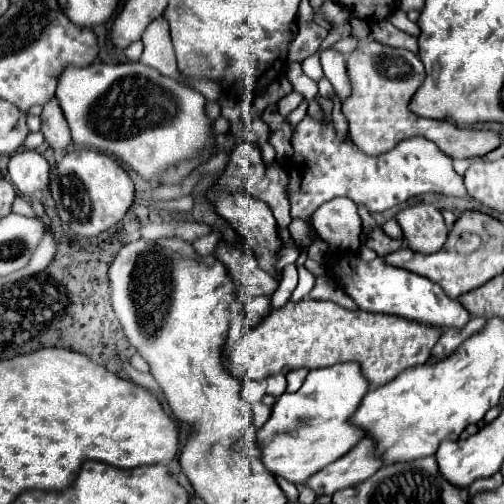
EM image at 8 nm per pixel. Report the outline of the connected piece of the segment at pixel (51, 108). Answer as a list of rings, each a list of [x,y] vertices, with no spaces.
[[[56,97],[50,99],[50,103],[44,105],[44,111],[40,115],[42,119],[42,133],[46,137],[46,143],[60,151],[60,149],[66,149],[68,143],[70,143],[70,129],[64,121],[64,115],[62,115],[62,109],[58,107],[58,101]]]

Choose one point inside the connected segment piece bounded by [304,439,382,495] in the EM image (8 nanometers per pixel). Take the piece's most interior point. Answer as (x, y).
(359, 463)

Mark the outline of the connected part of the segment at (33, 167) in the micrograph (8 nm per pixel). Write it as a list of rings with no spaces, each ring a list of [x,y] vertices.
[[[18,151],[10,157],[8,173],[20,193],[32,195],[34,191],[48,185],[50,167],[46,159],[36,151]]]

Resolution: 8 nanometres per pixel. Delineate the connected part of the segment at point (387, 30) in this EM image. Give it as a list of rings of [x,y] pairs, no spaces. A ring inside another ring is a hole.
[[[380,21],[370,29],[370,39],[378,43],[386,43],[388,47],[398,47],[398,49],[408,49],[418,55],[418,43],[416,37],[396,29],[390,21]]]

